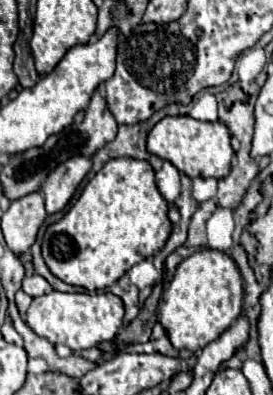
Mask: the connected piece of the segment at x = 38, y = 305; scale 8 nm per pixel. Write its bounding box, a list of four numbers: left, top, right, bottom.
[25,290,123,350]

